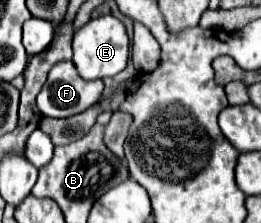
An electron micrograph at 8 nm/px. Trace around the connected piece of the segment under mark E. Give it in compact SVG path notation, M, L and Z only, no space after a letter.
M99 16L89 20L73 36L73 64L79 70L79 76L85 80L97 80L119 74L127 66L129 58L129 36L121 20L115 16Z

